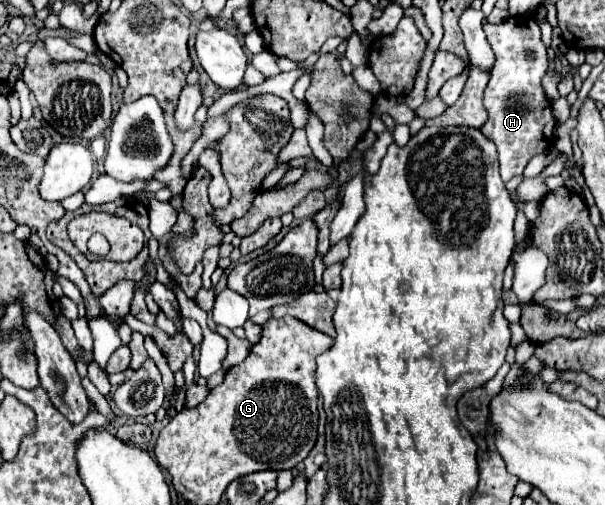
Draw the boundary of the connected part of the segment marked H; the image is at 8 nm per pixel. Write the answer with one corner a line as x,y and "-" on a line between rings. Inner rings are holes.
508,16
500,24
484,22
486,38
496,54
496,64
490,74
490,82
484,90
484,106
488,110
488,122
482,126
482,134
486,134
498,148
500,174
502,180
522,174
528,160
544,150
548,150
554,142
556,122
552,118
550,102
542,90
542,76
550,66
550,58
546,46
540,38
540,26
534,16
-
526,50
536,54
534,60
526,60

